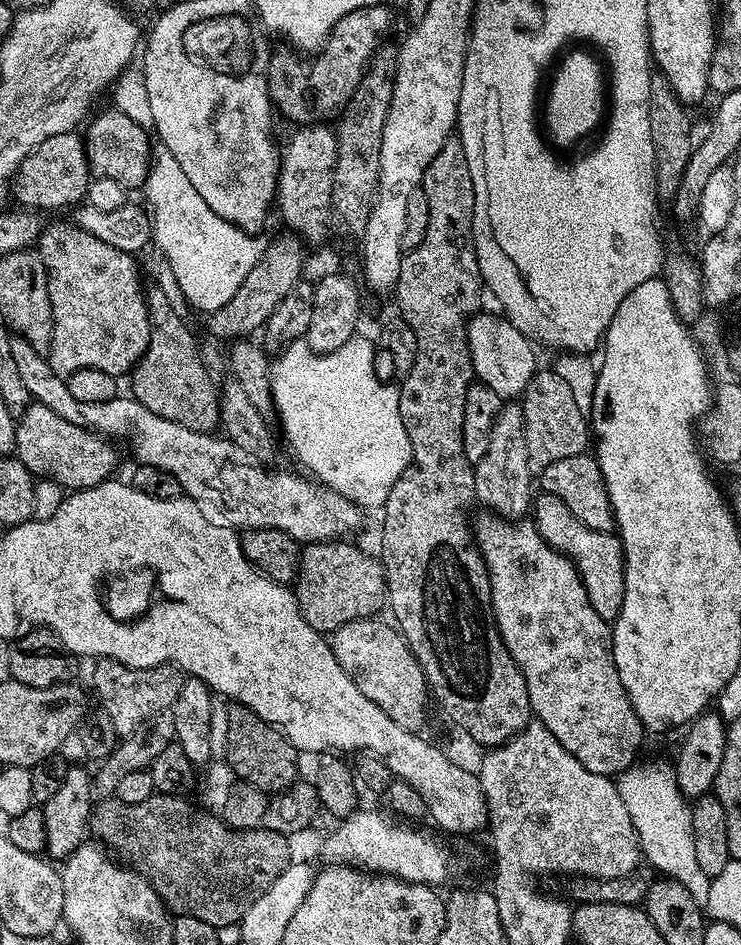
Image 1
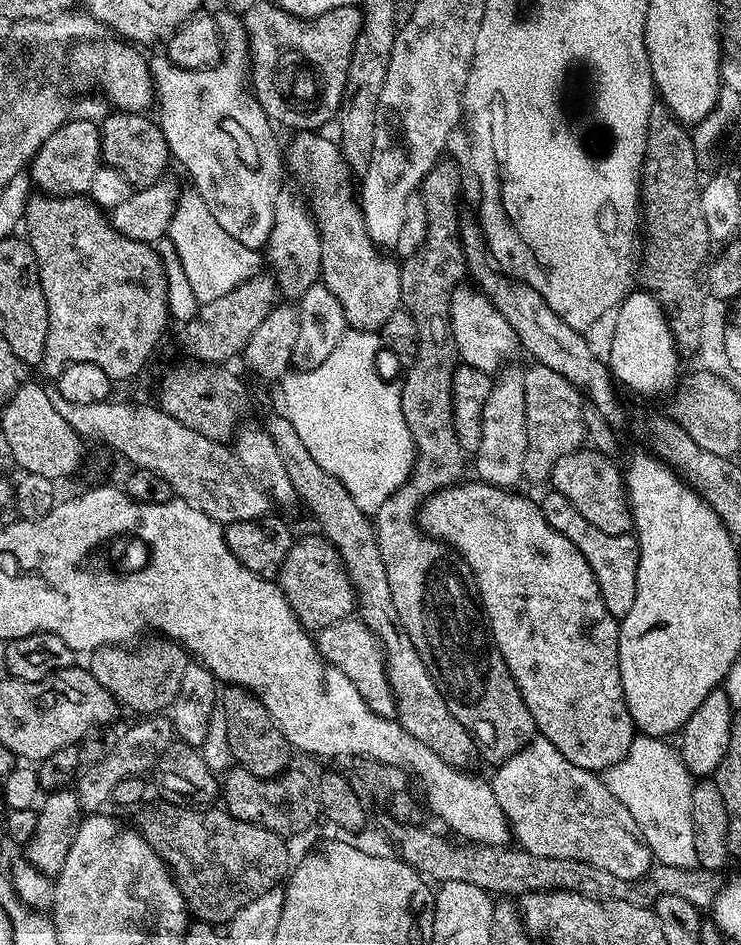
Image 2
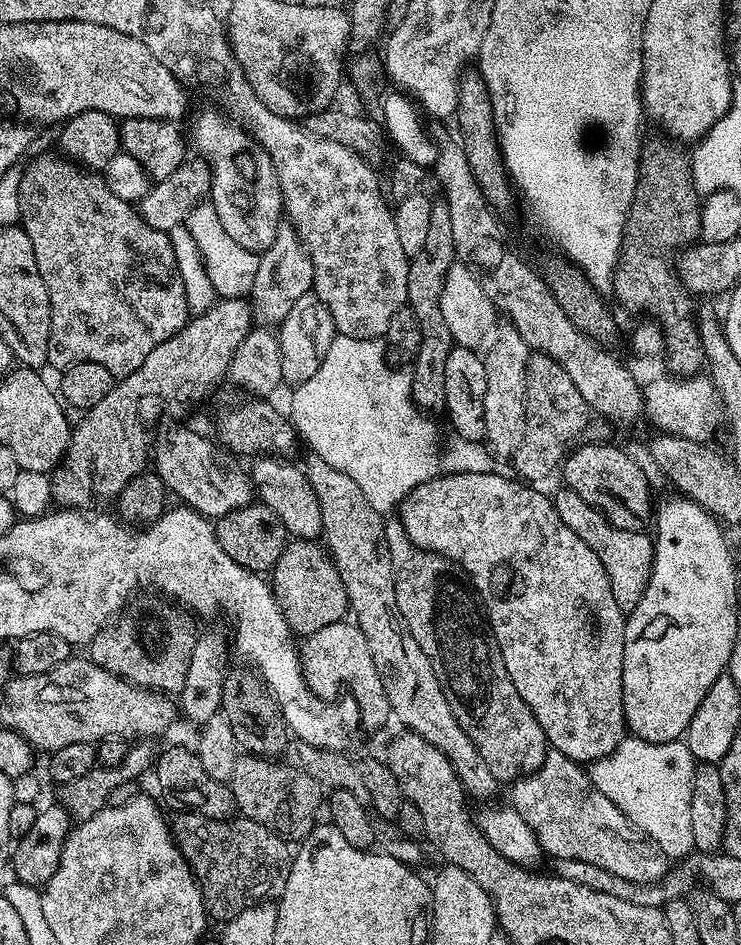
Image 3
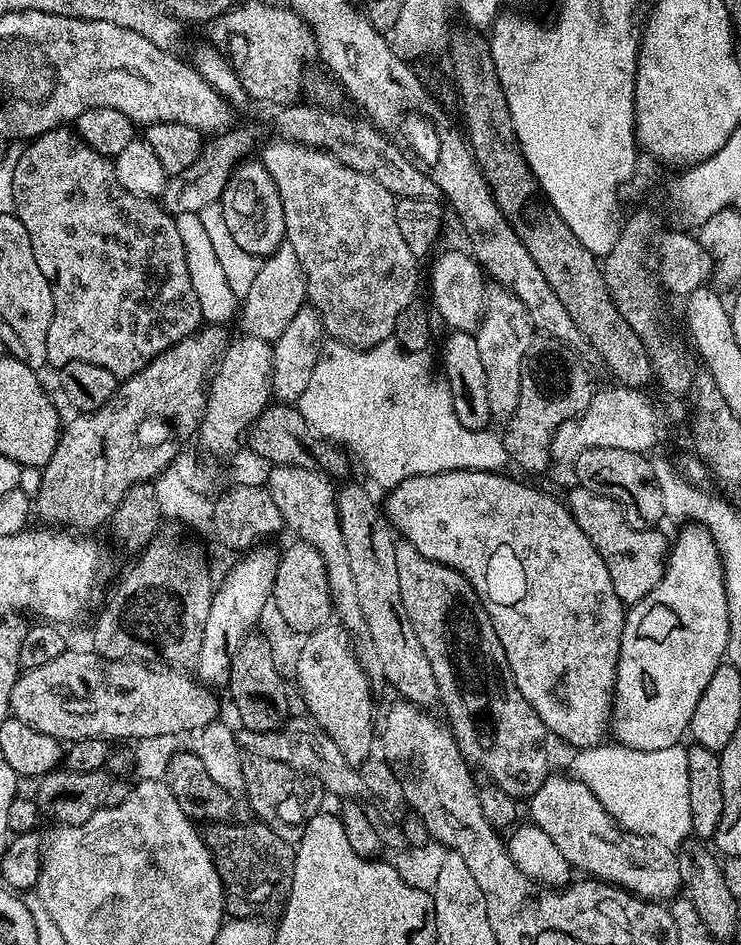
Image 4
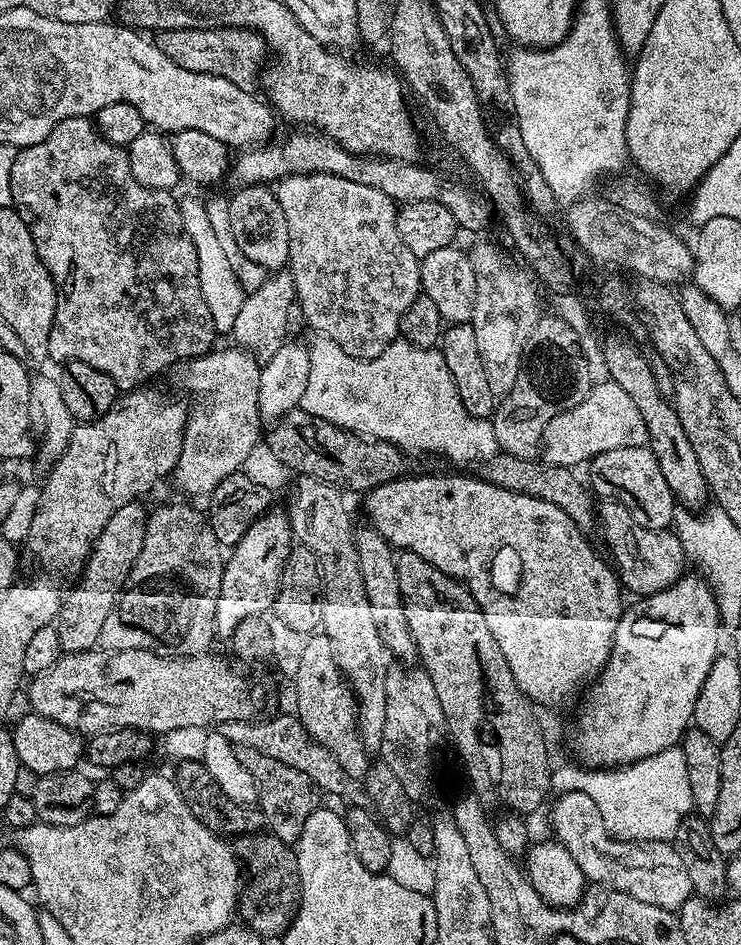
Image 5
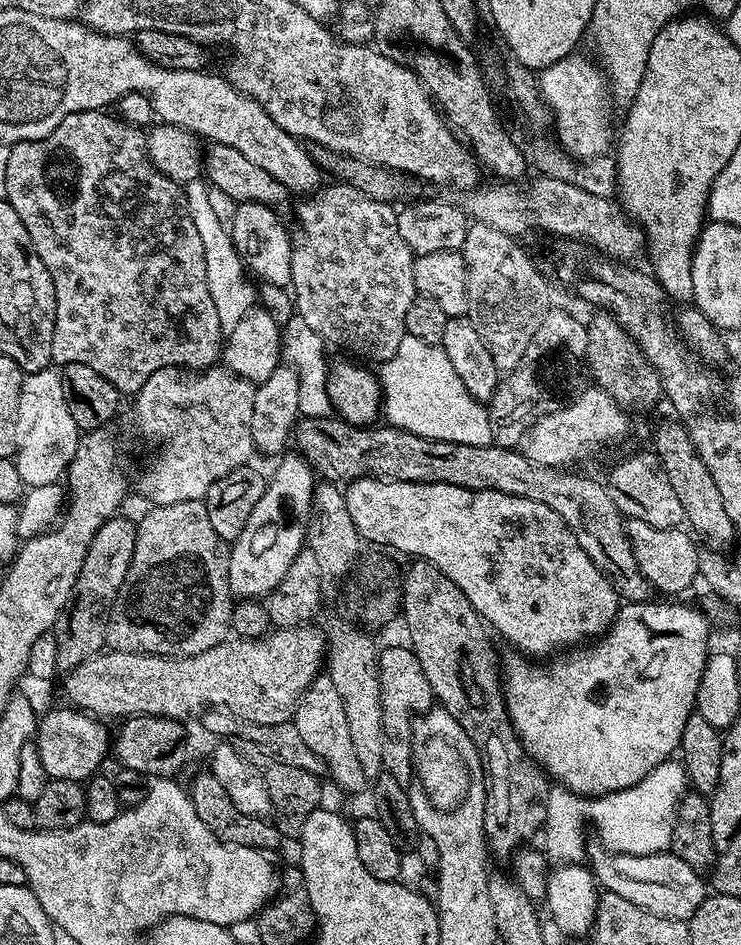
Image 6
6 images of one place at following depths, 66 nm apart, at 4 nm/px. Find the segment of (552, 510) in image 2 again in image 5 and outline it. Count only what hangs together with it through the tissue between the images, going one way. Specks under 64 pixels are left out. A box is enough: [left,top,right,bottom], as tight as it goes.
[598,499,686,597]

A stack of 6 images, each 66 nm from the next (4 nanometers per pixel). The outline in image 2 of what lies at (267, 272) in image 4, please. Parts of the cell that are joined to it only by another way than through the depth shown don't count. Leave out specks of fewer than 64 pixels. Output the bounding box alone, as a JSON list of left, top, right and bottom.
[266,190,322,298]

